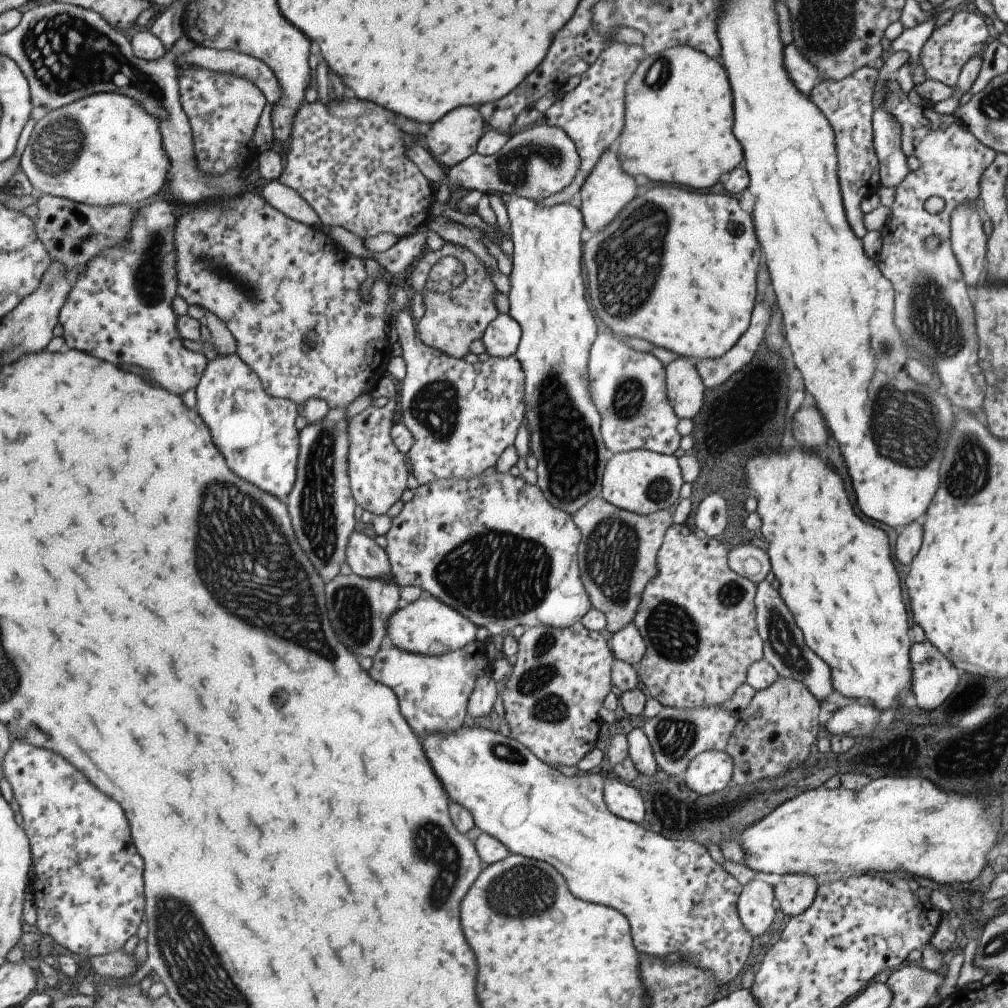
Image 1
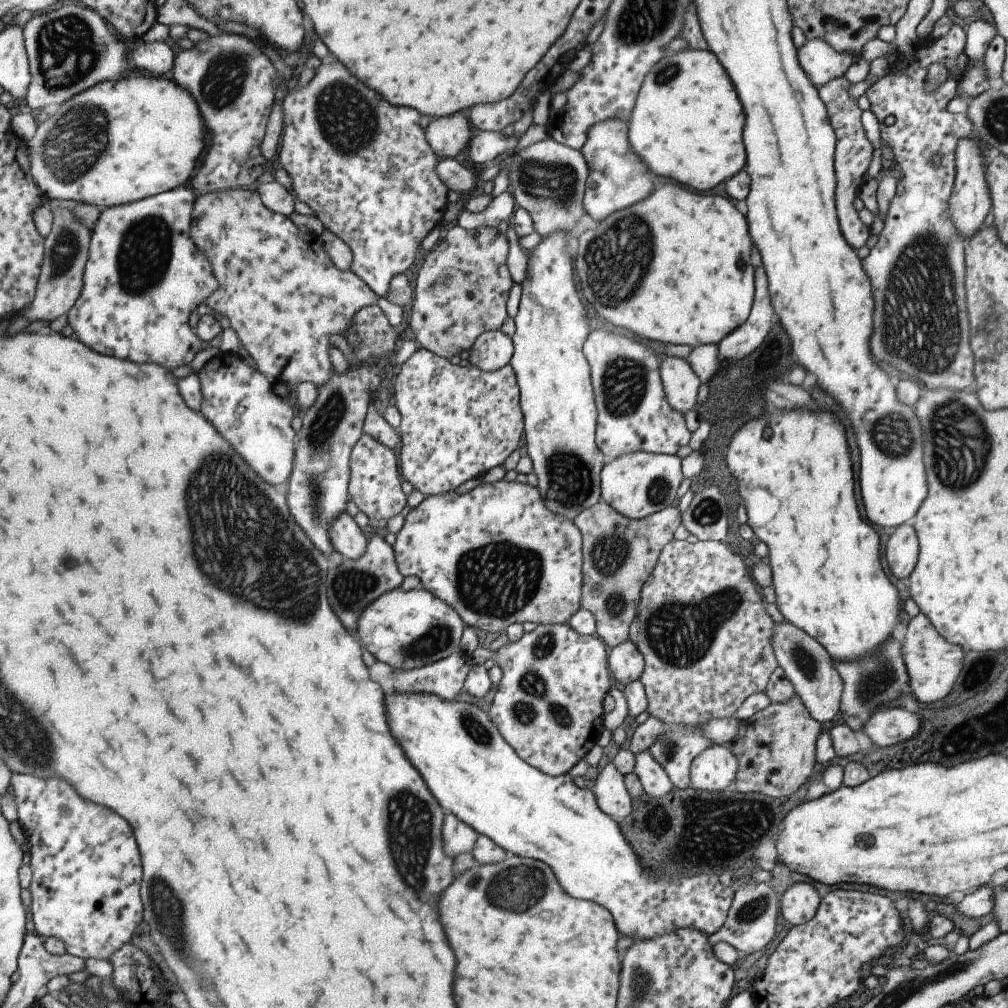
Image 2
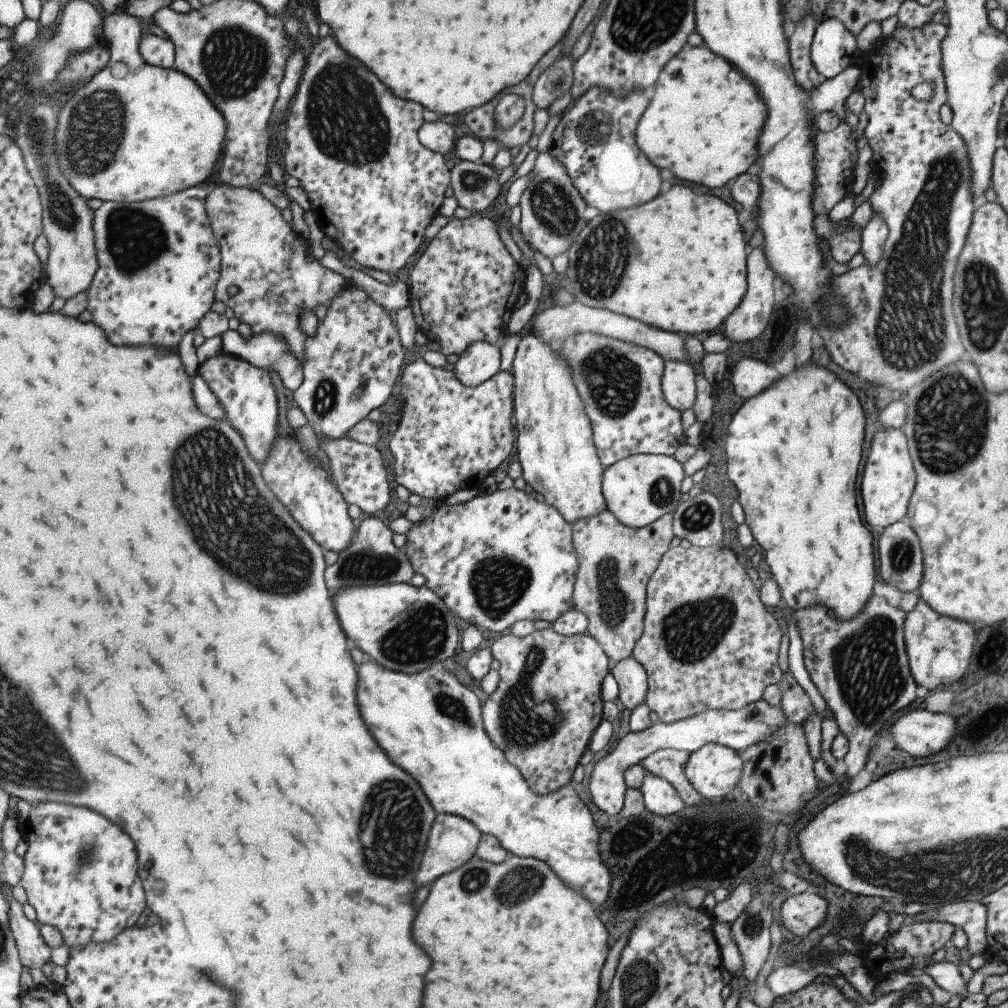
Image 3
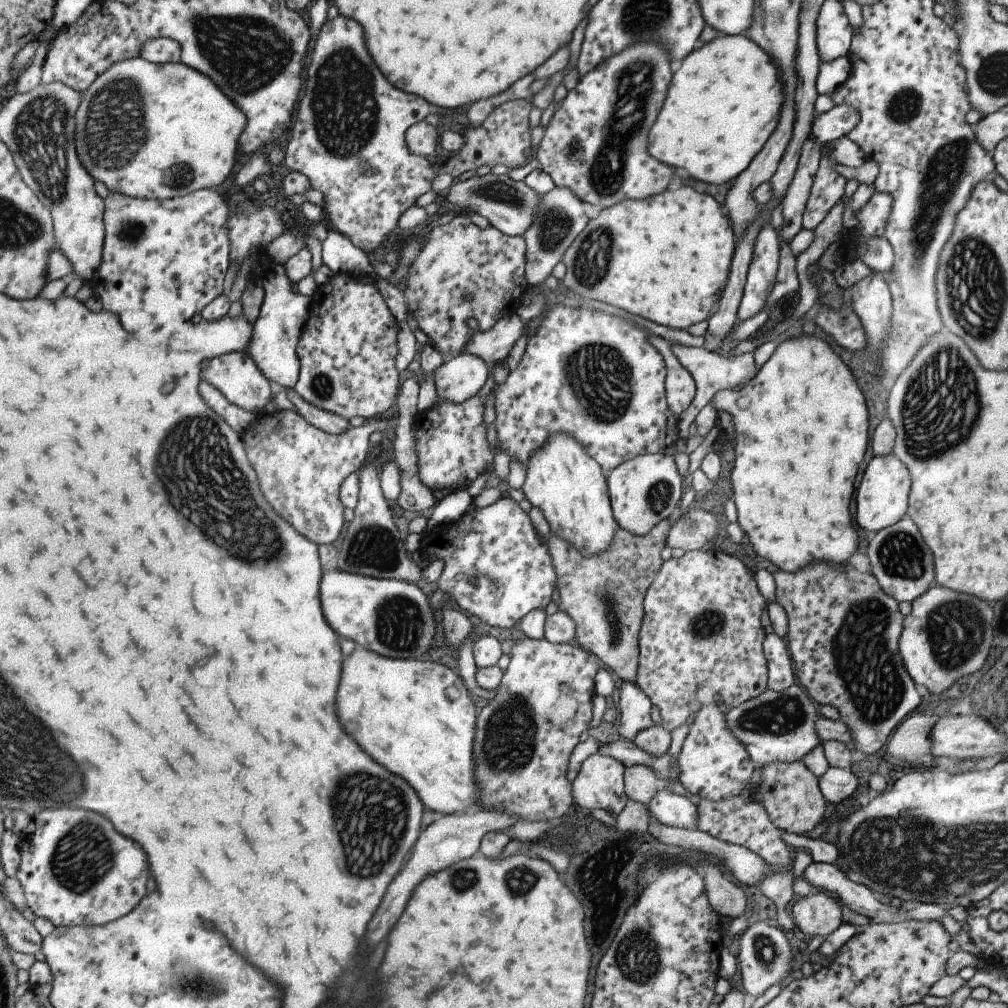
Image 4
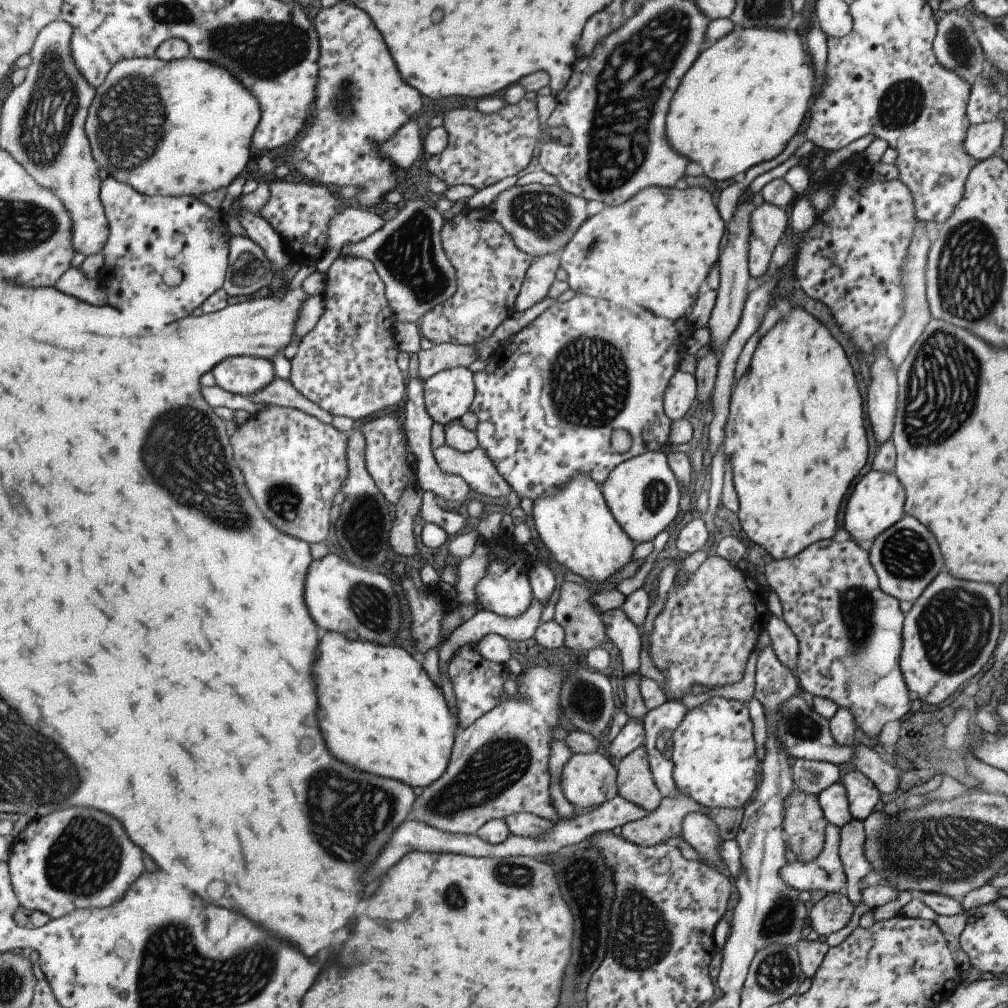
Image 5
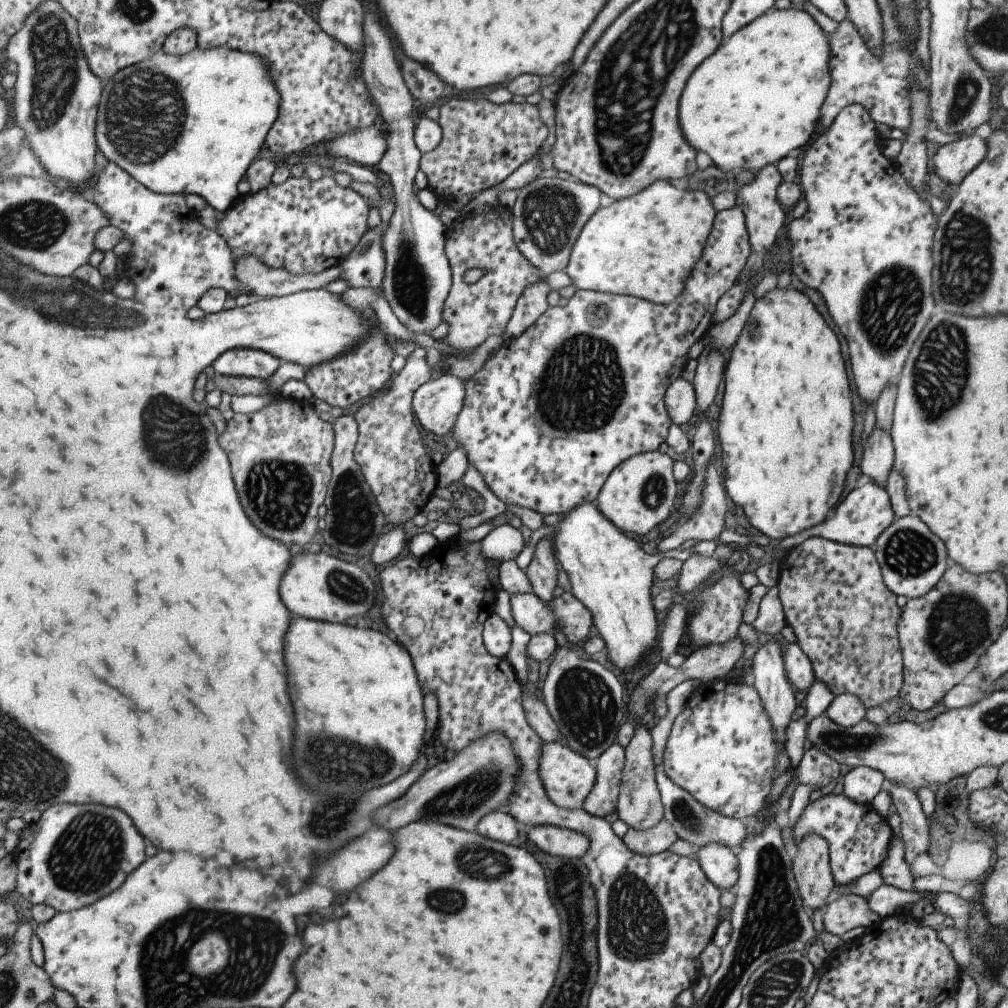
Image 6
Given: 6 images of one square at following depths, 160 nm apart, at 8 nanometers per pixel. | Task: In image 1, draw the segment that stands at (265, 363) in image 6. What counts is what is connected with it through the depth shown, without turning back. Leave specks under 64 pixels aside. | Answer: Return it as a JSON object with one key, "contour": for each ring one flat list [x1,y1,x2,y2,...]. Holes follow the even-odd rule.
{"contour":[[237,354,217,356,209,362,196,388,197,412,206,421,223,456,230,467,245,480,287,501,298,479,298,460,301,451,301,432,297,430,297,416,302,410,296,402,267,392,262,378]]}

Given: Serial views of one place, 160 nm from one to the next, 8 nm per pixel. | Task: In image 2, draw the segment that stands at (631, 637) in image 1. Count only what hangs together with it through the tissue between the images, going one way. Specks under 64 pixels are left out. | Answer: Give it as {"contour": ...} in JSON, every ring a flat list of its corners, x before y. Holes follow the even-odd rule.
{"contour":[[627,640,608,650,608,669,623,685,638,681,644,669,641,653]]}

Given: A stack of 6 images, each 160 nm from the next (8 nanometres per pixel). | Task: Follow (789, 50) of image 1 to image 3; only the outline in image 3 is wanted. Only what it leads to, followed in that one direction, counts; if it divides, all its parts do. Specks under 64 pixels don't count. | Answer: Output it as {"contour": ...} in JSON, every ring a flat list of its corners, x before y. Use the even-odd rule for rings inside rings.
{"contour":[[827,17,816,26,809,54,812,67,824,79,837,76,859,57,856,40,835,17]]}

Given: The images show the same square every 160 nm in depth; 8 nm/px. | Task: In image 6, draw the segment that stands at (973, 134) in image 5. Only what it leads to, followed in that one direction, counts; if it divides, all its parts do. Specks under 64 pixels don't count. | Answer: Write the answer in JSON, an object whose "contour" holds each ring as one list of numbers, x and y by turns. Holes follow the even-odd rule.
{"contour":[[971,135,963,137,957,141,951,141,944,145,939,145,935,150,933,157,933,173,944,181,947,187,953,189,953,194,956,186,963,180,963,177,985,156,986,144,979,136]]}

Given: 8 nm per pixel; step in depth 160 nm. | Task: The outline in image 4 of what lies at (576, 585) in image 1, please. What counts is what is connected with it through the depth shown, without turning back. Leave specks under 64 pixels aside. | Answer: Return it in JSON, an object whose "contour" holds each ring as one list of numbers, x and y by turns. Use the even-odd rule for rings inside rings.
{"contour":[[498,499,492,505,482,508,470,508,465,516,448,527,440,527,426,532,419,550,435,559,443,559,444,571,437,580,437,585,461,610,474,619,482,620,489,626,510,629,529,611,545,608,549,602,549,592,556,586,556,576,549,560,543,540,535,534,531,522,523,510,519,510,511,499]]}

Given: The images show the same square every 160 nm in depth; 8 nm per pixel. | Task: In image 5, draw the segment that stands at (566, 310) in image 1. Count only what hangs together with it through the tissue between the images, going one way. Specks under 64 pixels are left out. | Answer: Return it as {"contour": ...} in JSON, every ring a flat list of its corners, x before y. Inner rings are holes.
{"contour":[[582,473,571,476,572,480,557,495,532,502,533,526,544,549,561,568,568,570,568,575,577,574,587,583,598,586,600,592,611,587,607,580,632,560,635,544,612,517,594,480]]}

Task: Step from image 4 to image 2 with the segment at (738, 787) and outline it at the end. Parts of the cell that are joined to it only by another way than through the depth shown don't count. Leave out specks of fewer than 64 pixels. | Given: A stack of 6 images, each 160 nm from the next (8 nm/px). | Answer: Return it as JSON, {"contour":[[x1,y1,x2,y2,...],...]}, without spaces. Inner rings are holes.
{"contour":[[715,743,703,749,691,761,689,782,691,788,717,792,725,790,729,782,734,781,737,772,735,755,726,745]]}

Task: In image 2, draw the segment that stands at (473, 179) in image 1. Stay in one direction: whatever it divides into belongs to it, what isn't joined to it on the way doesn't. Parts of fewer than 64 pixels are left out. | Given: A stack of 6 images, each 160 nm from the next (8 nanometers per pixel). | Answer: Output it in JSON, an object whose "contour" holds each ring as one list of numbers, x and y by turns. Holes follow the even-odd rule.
{"contour":[[547,137,534,145,529,145,517,155,511,152,510,156,499,165,493,162,485,166,478,166,480,183,493,180,500,168,509,166,508,190,516,208,523,208,531,217,533,230,541,239,555,233,569,233,577,220,585,214,582,196,587,167,582,154,577,148,555,142]]}

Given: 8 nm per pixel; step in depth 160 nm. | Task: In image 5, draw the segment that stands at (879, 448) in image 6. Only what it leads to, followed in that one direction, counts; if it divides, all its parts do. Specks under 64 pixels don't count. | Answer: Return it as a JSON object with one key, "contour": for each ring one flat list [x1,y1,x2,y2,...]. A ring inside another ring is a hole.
{"contour":[[885,346,874,350,874,361,869,366,871,384,867,386,867,420,877,445,891,436,895,418,895,374,887,362]]}

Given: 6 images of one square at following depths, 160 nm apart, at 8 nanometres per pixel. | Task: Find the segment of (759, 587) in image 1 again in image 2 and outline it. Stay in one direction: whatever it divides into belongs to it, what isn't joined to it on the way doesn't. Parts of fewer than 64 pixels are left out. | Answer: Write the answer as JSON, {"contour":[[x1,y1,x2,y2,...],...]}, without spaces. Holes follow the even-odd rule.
{"contour":[[786,622,786,624,781,624,781,626,774,623,773,628,772,649,774,650,776,663,781,667,784,675,793,685,794,694,799,697,801,704,803,704,805,710,809,713,809,716,811,716,813,720,816,720,820,725,823,724,825,720,829,720,837,714,838,702,841,694,841,679,833,666,828,652,822,647,822,644,819,644,816,640,813,640,813,638,807,636,806,632,803,632,791,623]]}

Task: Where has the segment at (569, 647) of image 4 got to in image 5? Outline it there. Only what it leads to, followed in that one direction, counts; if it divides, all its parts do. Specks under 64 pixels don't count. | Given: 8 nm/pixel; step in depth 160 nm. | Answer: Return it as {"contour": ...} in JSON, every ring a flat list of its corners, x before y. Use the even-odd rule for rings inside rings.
{"contour":[[540,661,525,675,521,673,515,675,517,692,523,697,523,702,517,702,509,697,503,704,498,704,482,716,473,726,463,730,456,738,446,773,423,789,415,799,410,818,434,826,443,832,463,835,475,835,486,826,489,819,505,819,509,815,522,812,553,822,559,820,555,809,550,805,550,775,546,764,549,760,550,742,553,740,550,734,551,728,558,727,555,722,557,718,562,718,562,711,558,705,558,692,567,670,562,663]]}

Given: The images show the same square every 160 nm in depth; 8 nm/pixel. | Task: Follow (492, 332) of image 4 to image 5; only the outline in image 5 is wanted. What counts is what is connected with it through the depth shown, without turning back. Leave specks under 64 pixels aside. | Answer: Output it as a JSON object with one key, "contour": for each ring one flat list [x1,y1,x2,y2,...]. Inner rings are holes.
{"contour":[[433,344,429,349,421,349,419,356,418,376,424,382,437,373,457,367,471,366,477,358,473,345]]}

